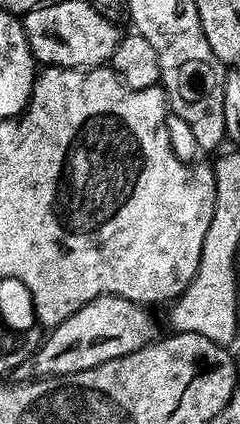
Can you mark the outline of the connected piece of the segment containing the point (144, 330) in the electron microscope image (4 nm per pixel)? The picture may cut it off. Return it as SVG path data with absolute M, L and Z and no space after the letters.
M100 295L87 301L83 309L71 313L71 317L64 319L42 338L31 356L31 362L26 361L17 368L16 378L28 381L34 376L56 377L83 373L87 369L95 369L95 365L103 365L107 361L115 361L115 357L143 349L159 335L157 323L149 311L152 310L148 306L133 303L118 295Z

